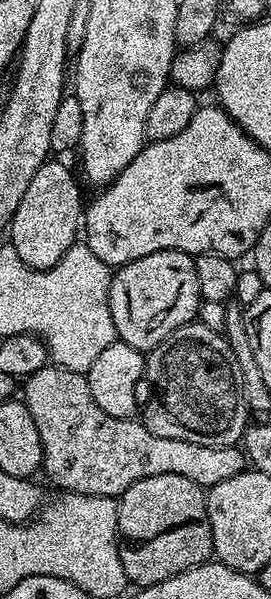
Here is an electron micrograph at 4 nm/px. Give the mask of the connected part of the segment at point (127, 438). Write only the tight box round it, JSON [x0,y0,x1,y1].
[23,365,247,497]

